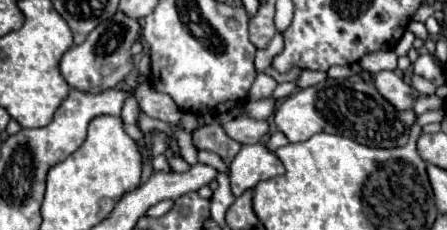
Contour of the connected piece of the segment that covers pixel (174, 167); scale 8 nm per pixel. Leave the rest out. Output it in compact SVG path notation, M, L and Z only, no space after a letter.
M167 137L167 150L165 152L165 155L168 159L171 170L176 172L188 170L190 168L189 164L187 164L187 162L185 162L185 160L183 160L181 156L179 157L174 156L174 153L171 150L170 144L171 144L170 138Z

